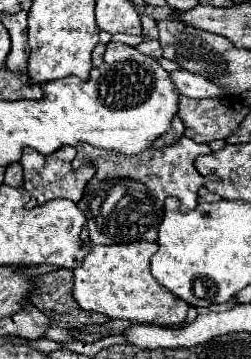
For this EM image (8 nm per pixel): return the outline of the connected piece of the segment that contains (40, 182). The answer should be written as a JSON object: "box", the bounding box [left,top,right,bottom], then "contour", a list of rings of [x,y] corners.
{"box":[21,147,85,207],"contour":[[[61,147],[51,155],[41,155],[35,149],[25,149],[23,157],[21,157],[21,165],[23,165],[23,187],[29,191],[31,199],[25,207],[37,207],[43,205],[45,201],[51,199],[69,199],[69,201],[79,201],[83,197],[83,189],[85,189],[85,181],[79,179],[77,171],[71,171],[71,161],[75,157],[75,147]]]}

